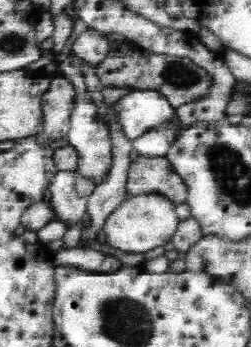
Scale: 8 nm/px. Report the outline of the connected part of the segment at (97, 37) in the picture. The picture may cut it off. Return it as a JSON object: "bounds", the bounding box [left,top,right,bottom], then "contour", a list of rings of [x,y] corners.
{"bounds":[70,28,109,68],"contour":[[[87,28],[73,42],[70,52],[79,60],[89,64],[91,68],[97,68],[105,60],[109,52],[109,40],[93,28]]]}

